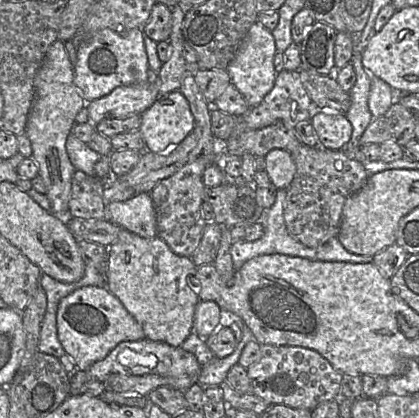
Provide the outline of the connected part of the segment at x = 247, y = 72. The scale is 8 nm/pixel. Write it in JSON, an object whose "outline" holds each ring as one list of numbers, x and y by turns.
{"outline":[[255,22,249,28,227,67,231,83,233,83,243,95,250,107,255,107,260,104,274,86,277,75,274,66,276,51,272,31,267,29,260,22]]}

